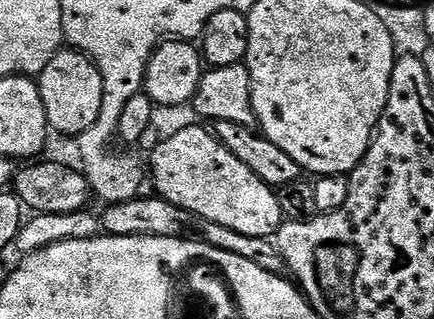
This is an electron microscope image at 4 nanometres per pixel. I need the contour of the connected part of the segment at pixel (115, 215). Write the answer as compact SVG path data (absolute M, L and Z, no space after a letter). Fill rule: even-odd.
M138 197L122 203L110 203L100 212L101 226L106 235L146 235L147 237L175 237L199 241L203 245L211 245L215 249L223 249L227 253L235 253L235 257L247 257L247 261L255 261L259 269L267 269L267 273L279 276L286 274L285 262L279 253L276 242L272 238L251 237L247 240L249 247L257 247L257 251L246 250L237 243L244 244L243 233L235 233L235 229L227 229L227 225L215 225L215 221L207 221L207 217L199 217L187 209L179 209L179 205L171 205L171 201L160 197L145 199Z

